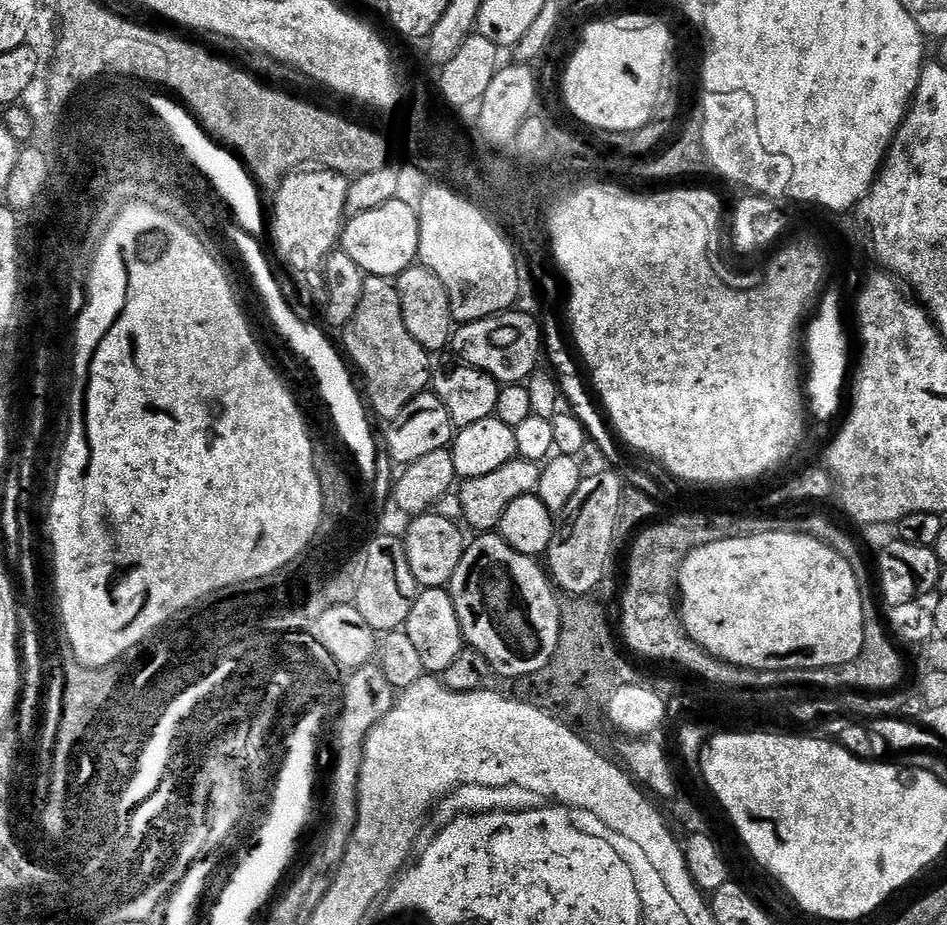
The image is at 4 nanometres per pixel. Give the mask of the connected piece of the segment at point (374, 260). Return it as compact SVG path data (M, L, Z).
M397 198L378 206L376 209L368 210L366 213L353 215L345 223L342 233L342 250L358 262L358 266L370 276L387 276L395 278L401 276L407 269L417 263L420 254L420 214L415 207L404 201L404 198Z

